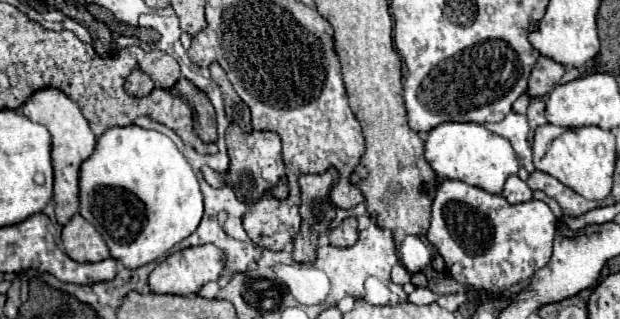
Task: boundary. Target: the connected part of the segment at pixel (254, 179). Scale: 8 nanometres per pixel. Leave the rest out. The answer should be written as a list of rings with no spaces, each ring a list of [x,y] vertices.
[[[230,124],[226,130],[226,146],[230,156],[230,168],[222,174],[212,172],[208,166],[202,168],[202,174],[208,184],[222,186],[230,184],[244,204],[256,202],[264,194],[272,194],[276,198],[288,196],[288,182],[286,182],[286,168],[280,154],[280,136],[274,132],[244,132],[238,124]]]

